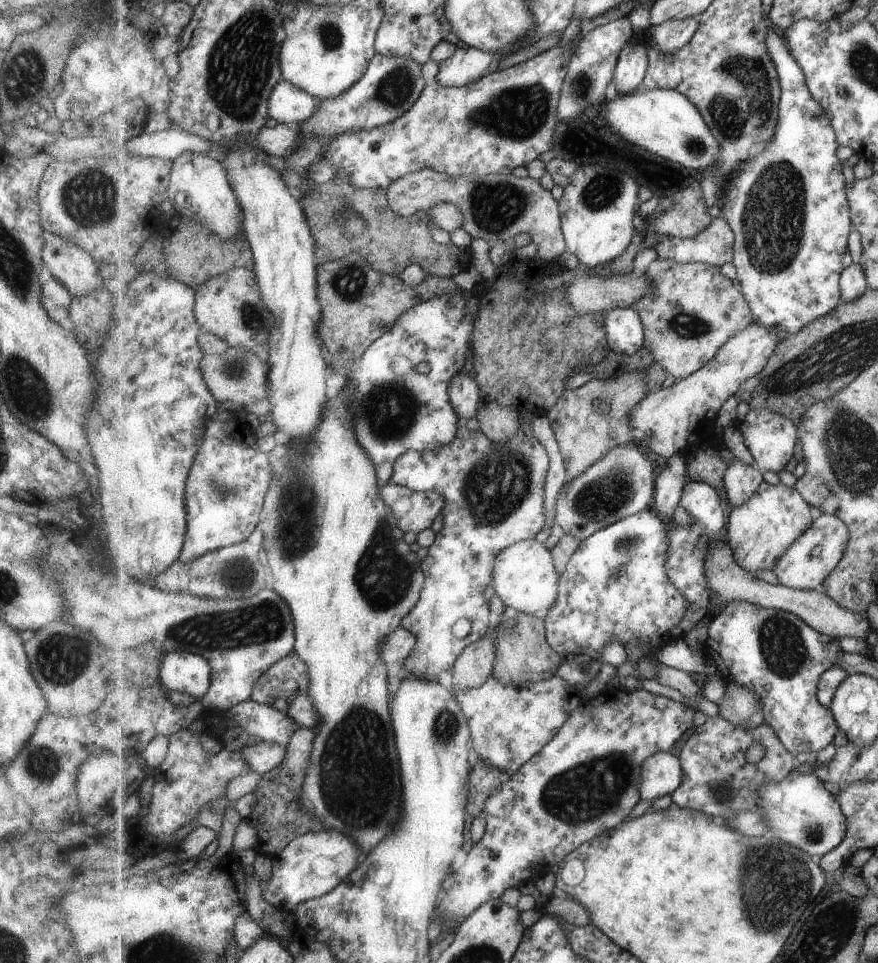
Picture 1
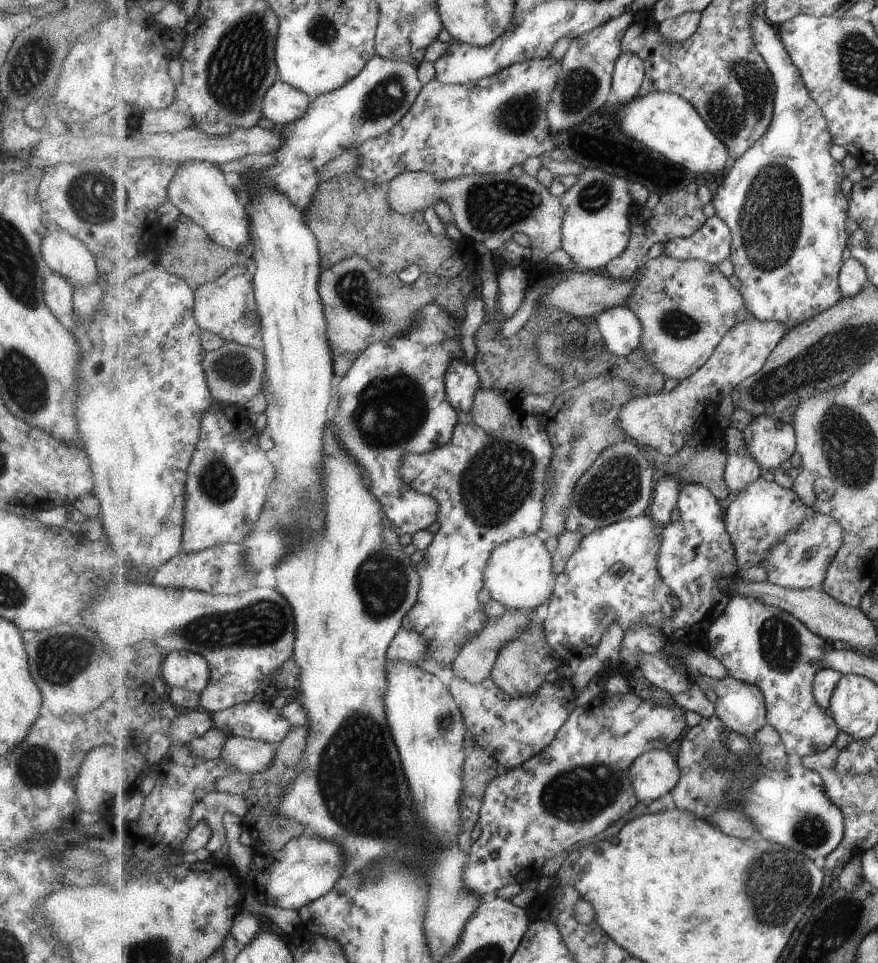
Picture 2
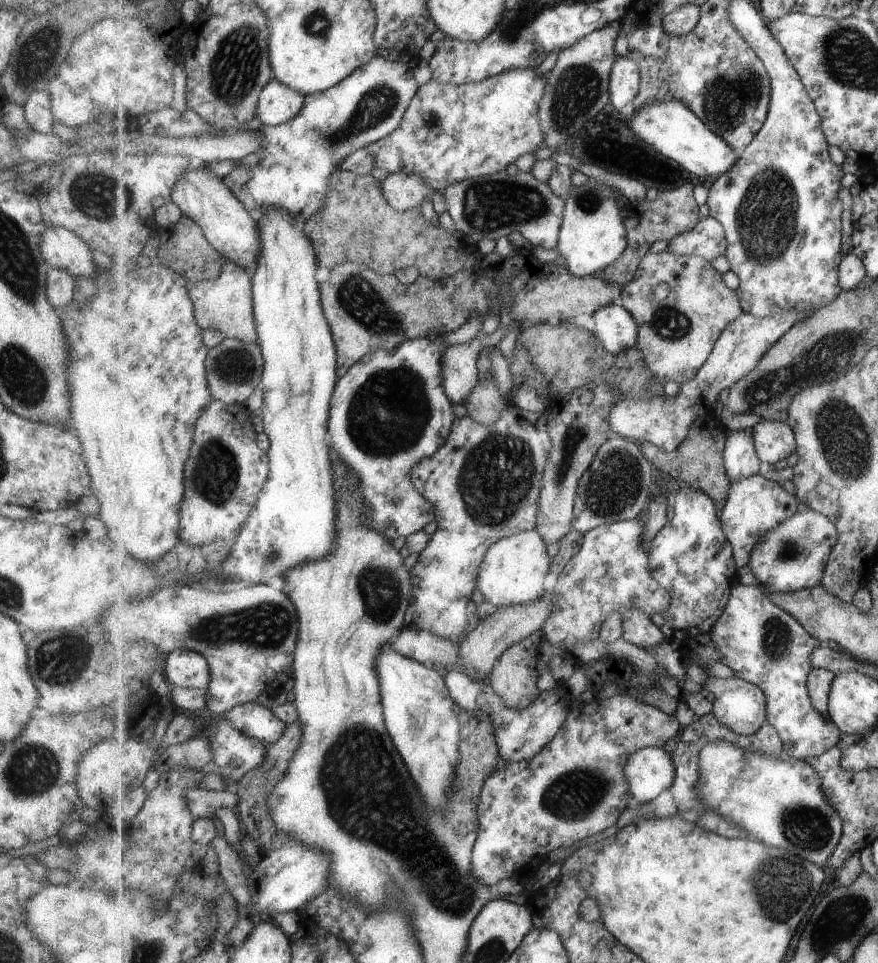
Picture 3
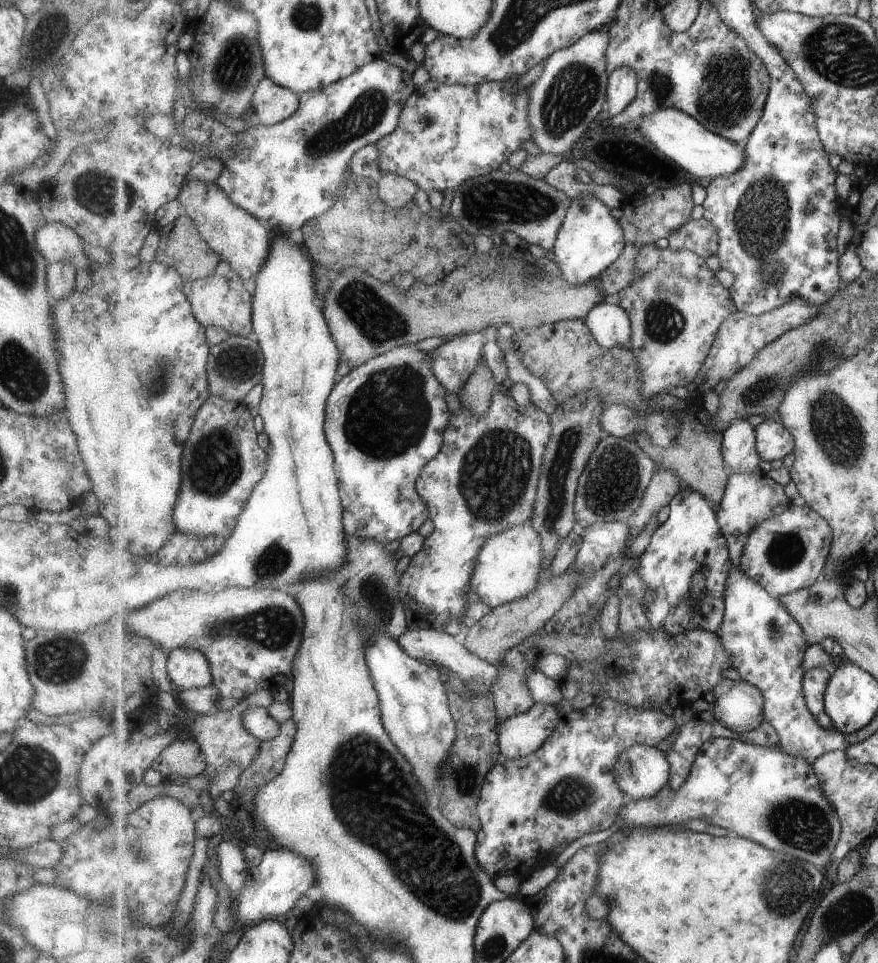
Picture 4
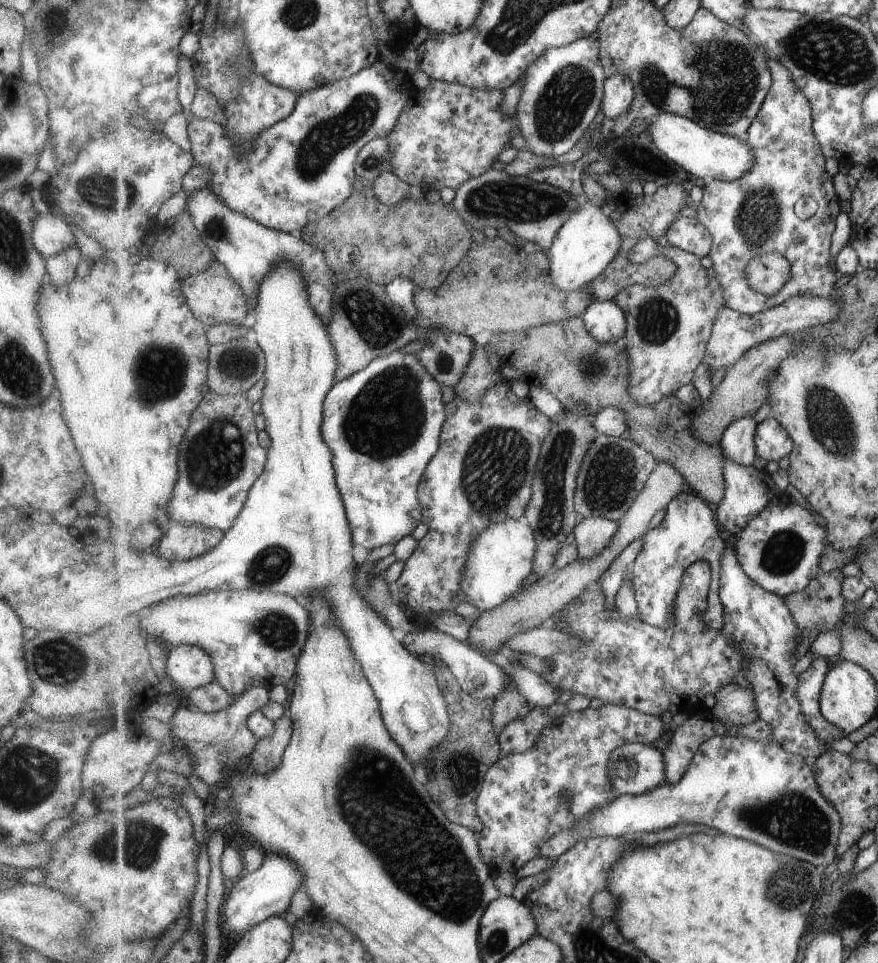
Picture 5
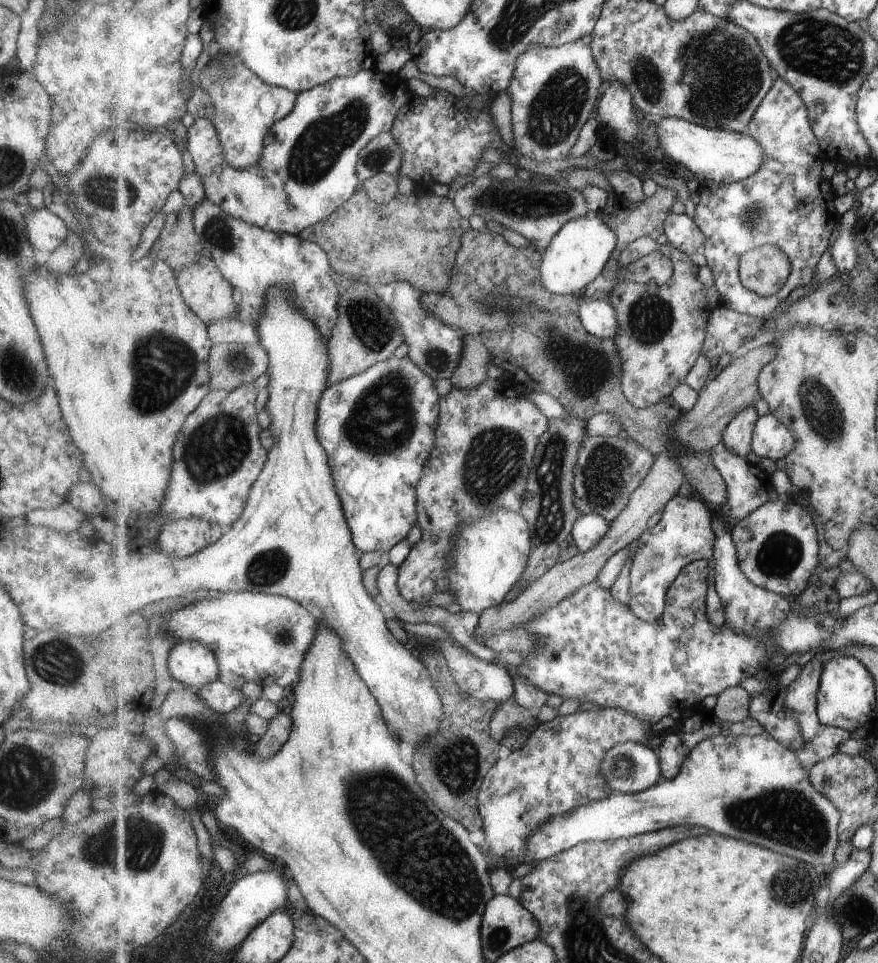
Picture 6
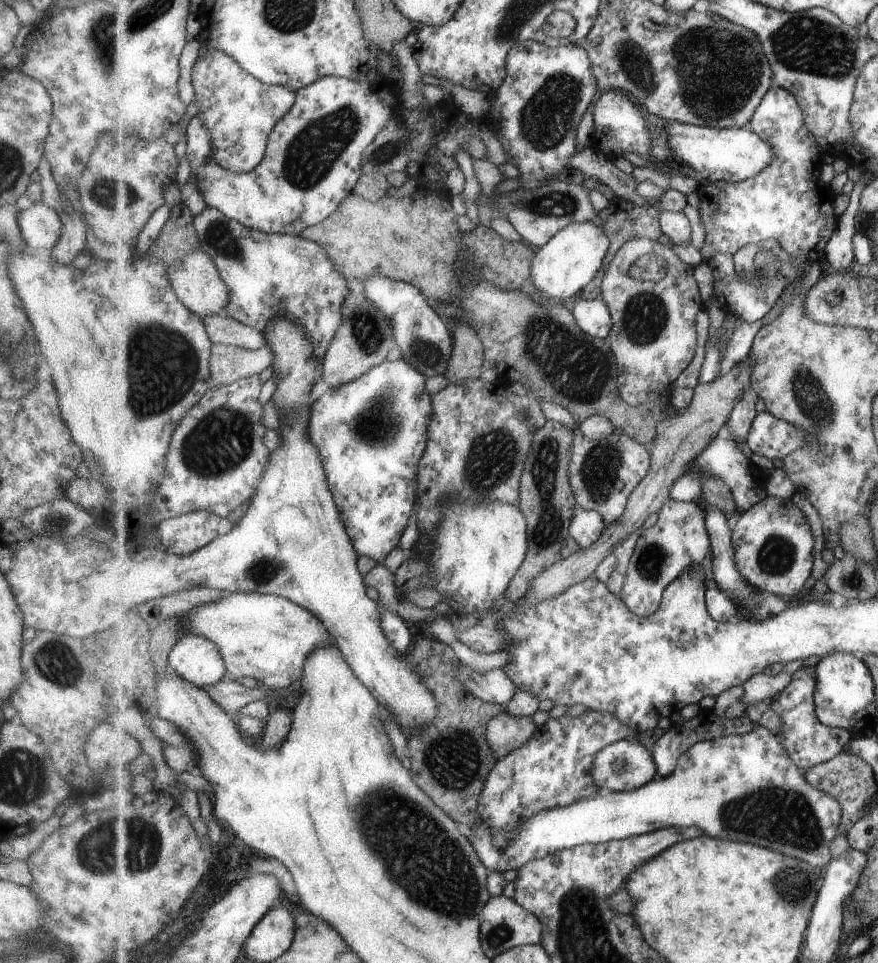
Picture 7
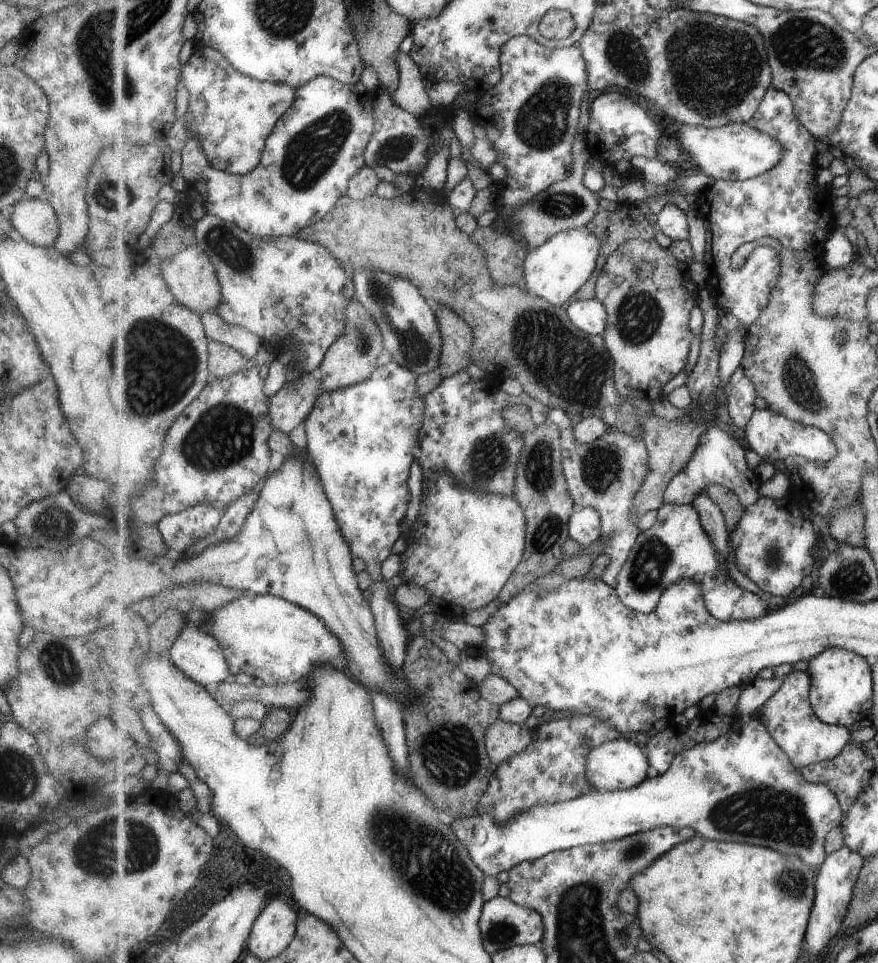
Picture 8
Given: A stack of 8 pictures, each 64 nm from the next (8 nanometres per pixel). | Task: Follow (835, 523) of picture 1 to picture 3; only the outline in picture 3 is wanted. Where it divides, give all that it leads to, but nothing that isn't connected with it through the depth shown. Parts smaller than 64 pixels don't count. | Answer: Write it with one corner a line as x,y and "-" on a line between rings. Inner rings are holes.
803,507
762,539
752,553
749,567
756,582
772,591
812,589
822,584
825,567
838,540
837,525
827,515

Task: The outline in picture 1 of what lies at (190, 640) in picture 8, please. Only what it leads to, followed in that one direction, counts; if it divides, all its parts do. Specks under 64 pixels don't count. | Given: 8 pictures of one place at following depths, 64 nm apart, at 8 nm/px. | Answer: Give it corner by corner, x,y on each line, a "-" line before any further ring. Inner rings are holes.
167,652
161,665
161,682
168,692
184,692
201,701
212,688
212,666
201,655

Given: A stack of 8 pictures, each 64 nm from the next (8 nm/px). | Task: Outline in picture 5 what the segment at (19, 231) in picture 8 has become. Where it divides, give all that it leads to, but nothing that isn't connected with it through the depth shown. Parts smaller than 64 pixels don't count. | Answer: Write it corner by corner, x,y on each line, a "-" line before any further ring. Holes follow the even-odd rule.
39,213
32,222
30,239
41,257
49,258
74,244
69,225
49,213

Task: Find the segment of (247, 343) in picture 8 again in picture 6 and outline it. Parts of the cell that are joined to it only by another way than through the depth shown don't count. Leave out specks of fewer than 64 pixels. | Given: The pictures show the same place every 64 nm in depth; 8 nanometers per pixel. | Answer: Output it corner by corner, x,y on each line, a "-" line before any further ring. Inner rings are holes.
223,319
211,321
208,333
214,345
237,343
244,345
260,344
255,324
245,323
239,319

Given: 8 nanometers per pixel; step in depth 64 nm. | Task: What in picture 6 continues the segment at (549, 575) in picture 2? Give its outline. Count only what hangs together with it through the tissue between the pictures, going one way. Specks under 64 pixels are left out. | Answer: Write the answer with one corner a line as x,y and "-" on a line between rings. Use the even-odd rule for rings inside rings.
501,509
464,525
455,537
454,552
450,555
450,579
456,592
457,604
465,611
481,614
505,602
505,596
520,581
528,569
533,550
529,521
520,512

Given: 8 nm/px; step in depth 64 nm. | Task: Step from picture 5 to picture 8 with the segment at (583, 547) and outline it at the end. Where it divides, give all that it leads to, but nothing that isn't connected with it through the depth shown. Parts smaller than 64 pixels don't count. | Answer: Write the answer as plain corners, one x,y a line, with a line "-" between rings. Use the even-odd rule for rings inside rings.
576,507
569,521
570,538
584,548
602,538
602,518
593,507

